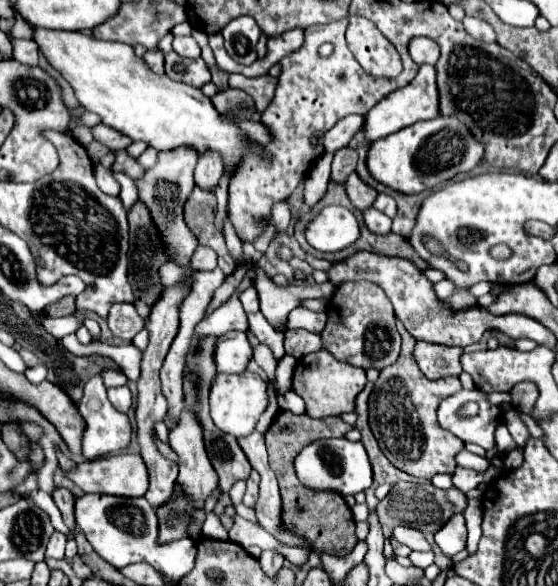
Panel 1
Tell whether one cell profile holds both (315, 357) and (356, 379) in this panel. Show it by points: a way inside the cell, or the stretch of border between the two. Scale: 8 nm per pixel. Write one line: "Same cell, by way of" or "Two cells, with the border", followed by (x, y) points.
Same cell, by way of (347, 378)

